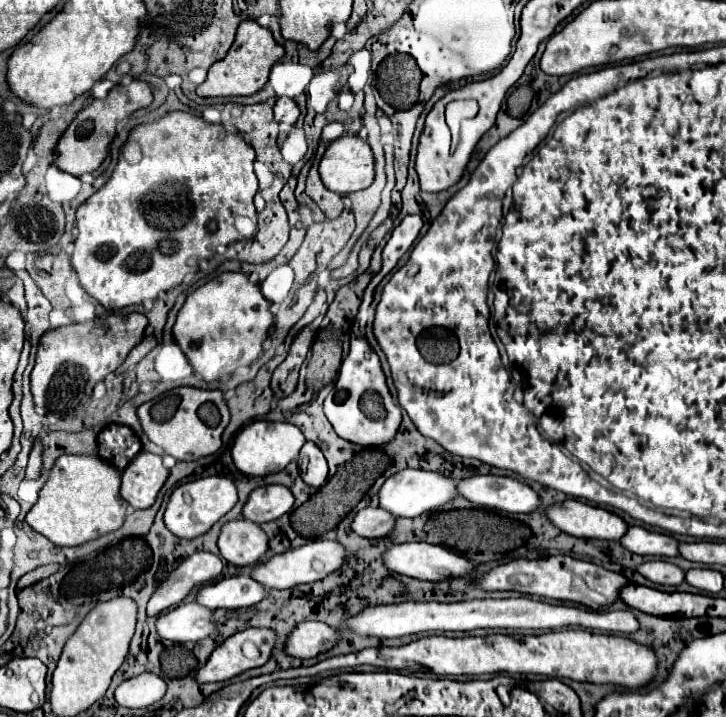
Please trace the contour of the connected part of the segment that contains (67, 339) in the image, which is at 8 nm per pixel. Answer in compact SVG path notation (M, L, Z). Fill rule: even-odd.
M90 323L66 325L46 331L40 337L36 365L30 373L30 387L36 407L44 413L52 413L58 417L74 413L78 405L90 399L92 387L108 373L116 371L138 343L140 337L136 333L102 331Z

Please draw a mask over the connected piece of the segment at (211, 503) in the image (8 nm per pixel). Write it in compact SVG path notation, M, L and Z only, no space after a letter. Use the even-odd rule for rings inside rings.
M202 477L190 483L182 483L170 495L164 523L176 537L194 539L204 535L220 517L224 517L236 505L236 501L236 485L228 477Z

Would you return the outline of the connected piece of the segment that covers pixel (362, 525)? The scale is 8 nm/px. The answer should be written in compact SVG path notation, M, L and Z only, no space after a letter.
M366 507L354 517L352 529L362 537L386 537L396 525L396 517L380 507Z

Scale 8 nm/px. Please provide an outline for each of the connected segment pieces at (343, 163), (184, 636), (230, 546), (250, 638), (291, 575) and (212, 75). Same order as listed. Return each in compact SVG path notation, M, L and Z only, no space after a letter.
M358 135L332 141L320 161L322 183L340 195L362 191L374 181L372 149Z
M182 603L158 617L156 631L160 637L176 643L196 643L214 631L214 617L204 605Z
M238 519L228 521L222 527L218 539L220 555L232 565L254 565L268 549L268 535L260 529L260 525Z
M244 629L228 637L212 651L206 665L196 673L198 683L228 681L252 667L262 667L276 645L272 629Z
M314 539L314 541L308 541L306 545L302 545L298 549L286 551L282 555L274 555L266 563L258 565L252 571L252 579L260 581L266 589L290 589L290 587L296 587L302 583L314 583L314 581L324 579L326 575L334 573L344 563L344 557L346 557L346 547L342 543L326 541L326 539Z
M246 19L238 25L236 41L228 49L228 55L222 61L216 61L208 69L208 77L202 85L198 85L196 93L200 97L222 97L222 95L254 95L258 93L266 81L270 67L280 61L284 49L274 41L270 29L260 27L254 19Z

